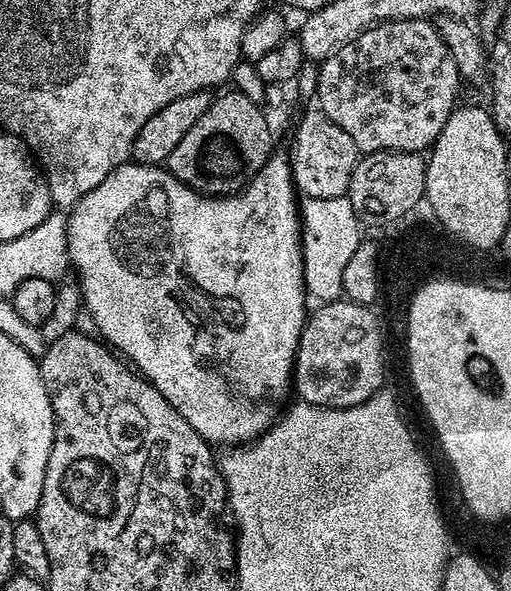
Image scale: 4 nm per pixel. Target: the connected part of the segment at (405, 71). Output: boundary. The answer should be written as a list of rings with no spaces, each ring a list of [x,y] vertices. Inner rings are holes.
[[[429,18],[388,20],[376,23],[355,39],[321,60],[318,67],[318,93],[316,103],[331,119],[352,137],[359,152],[413,151],[425,152],[433,147],[440,129],[448,121],[456,106],[460,76],[456,61]]]

